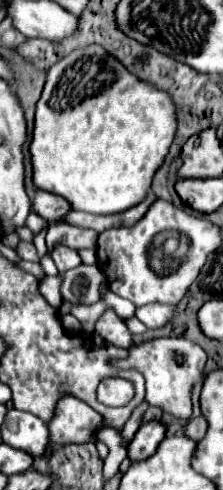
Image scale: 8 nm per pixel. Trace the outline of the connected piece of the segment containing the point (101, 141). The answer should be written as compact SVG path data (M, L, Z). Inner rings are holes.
M100 45L80 47L48 69L30 145L34 183L68 199L76 211L94 215L126 211L148 193L176 127L176 105L166 91L136 79Z

